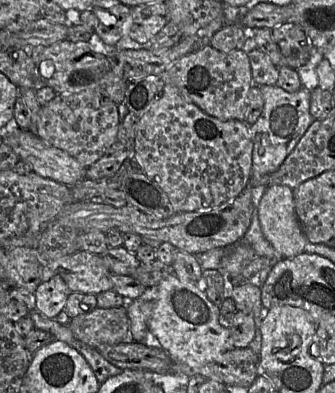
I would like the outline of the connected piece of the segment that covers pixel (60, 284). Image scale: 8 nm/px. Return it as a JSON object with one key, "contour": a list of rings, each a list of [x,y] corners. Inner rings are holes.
{"contour":[[[49,275],[35,291],[35,310],[47,319],[55,320],[65,310],[71,291],[59,275]]]}

